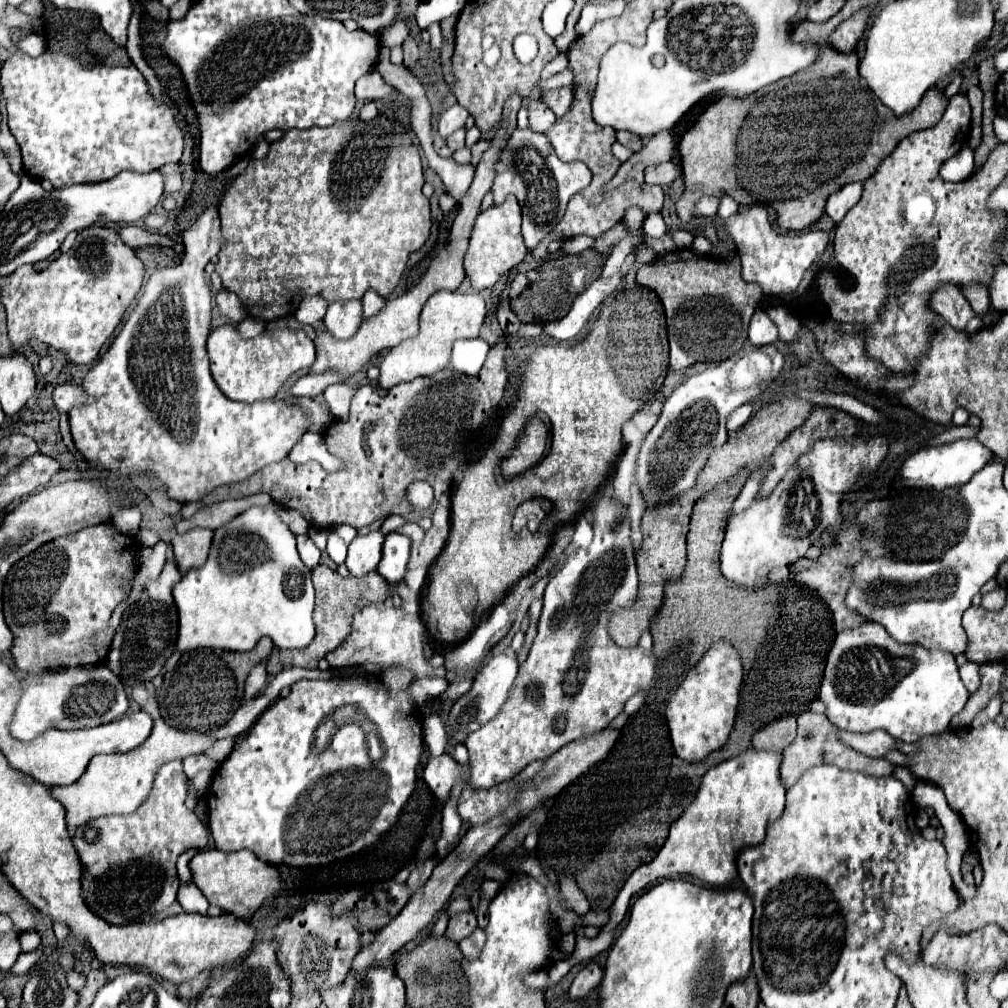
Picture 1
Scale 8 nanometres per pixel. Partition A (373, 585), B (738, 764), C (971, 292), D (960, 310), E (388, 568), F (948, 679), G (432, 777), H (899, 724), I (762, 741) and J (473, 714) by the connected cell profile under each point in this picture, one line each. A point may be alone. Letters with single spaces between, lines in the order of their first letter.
A
B
C
D
E
F H
G
I
J

